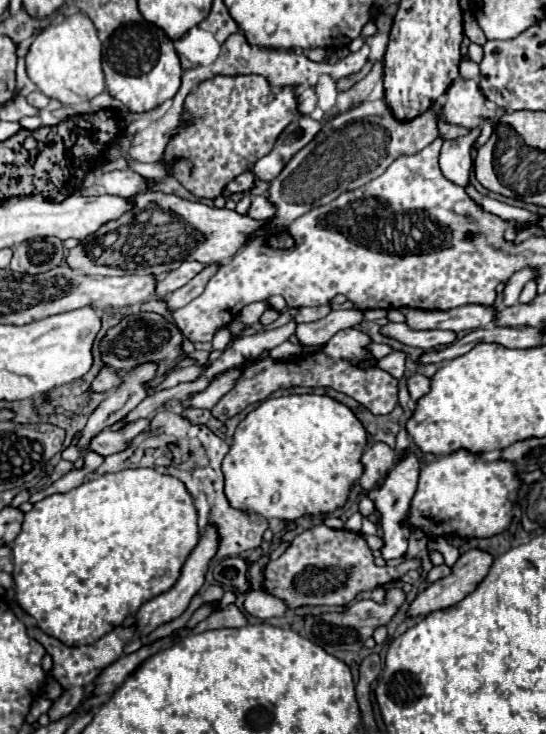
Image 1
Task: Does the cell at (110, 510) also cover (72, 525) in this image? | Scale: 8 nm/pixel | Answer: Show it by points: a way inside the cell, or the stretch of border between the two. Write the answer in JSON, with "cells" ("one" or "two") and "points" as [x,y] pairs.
{"cells":"one","points":[[91,521]]}

